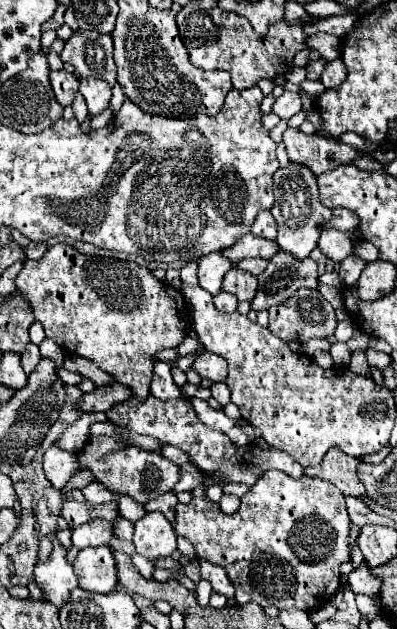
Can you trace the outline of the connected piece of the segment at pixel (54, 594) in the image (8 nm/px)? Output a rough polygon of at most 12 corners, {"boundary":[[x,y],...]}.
{"boundary":[[56,536],[48,562],[38,562],[36,584],[46,602],[62,608],[78,586]]}

